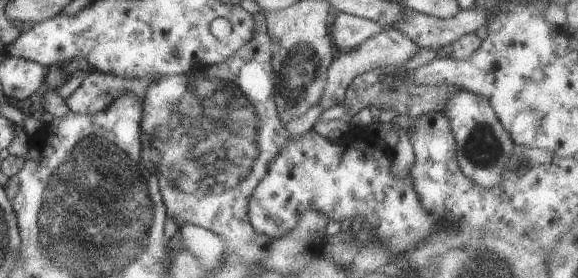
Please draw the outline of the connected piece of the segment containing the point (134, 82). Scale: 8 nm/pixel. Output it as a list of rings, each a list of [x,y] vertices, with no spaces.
[[[93,70],[79,88],[64,100],[70,112],[93,115],[105,111],[121,93],[133,93],[145,103],[147,87],[161,76],[145,73],[143,77],[119,77],[111,73]]]

